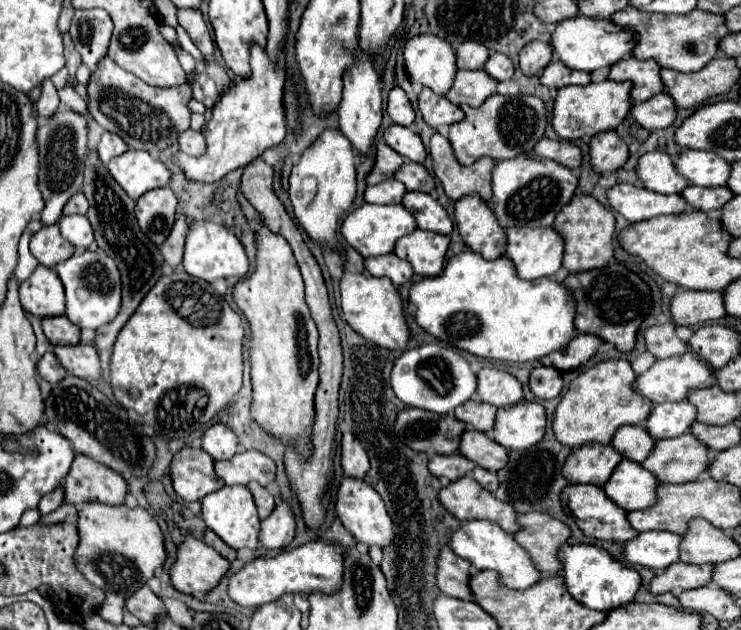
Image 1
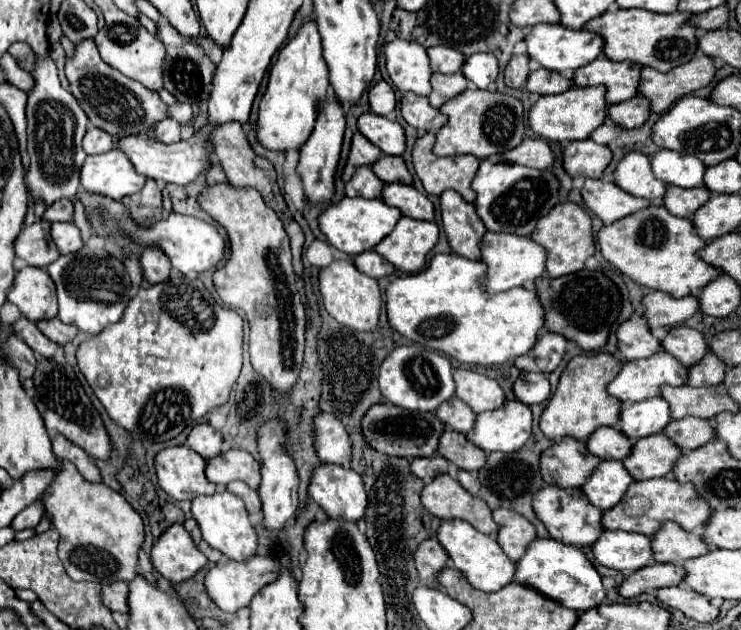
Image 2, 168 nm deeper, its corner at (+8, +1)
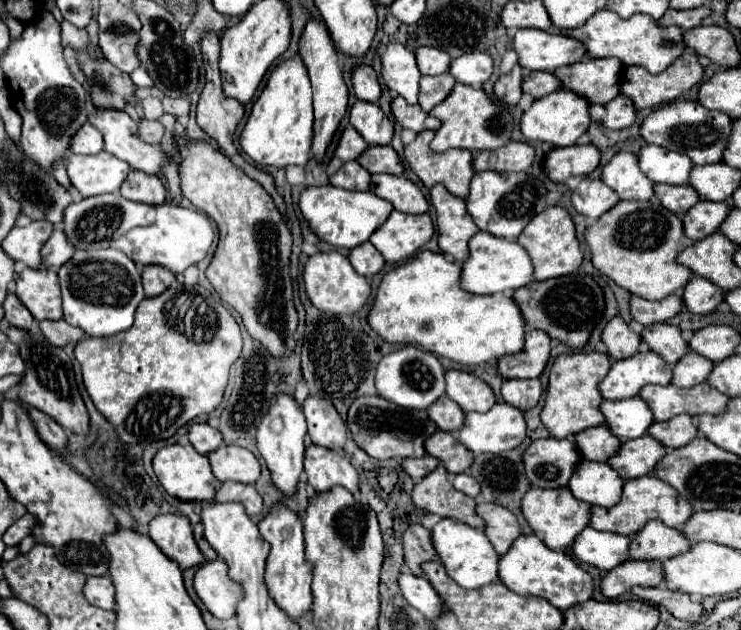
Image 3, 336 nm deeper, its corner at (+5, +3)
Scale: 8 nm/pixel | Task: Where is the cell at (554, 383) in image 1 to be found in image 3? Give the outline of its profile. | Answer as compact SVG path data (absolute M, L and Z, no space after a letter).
M507 379L501 387L501 395L509 405L527 411L539 403L543 387L539 379Z

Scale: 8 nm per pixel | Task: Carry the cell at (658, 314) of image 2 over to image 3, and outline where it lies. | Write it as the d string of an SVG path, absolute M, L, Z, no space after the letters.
M637 295L631 297L631 315L641 325L665 323L671 317L675 317L681 309L683 309L683 301L679 295L669 295L661 301L649 301Z

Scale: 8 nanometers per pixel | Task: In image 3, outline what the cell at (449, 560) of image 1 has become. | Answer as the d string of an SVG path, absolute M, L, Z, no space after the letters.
M409 525L403 535L405 565L413 575L423 577L421 565L435 559L435 547L431 545L431 533L423 525Z

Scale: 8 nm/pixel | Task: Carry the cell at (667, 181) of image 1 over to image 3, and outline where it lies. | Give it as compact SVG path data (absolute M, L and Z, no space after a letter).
M617 153L603 167L603 183L609 185L621 199L647 201L655 195L653 181L639 169L639 159L633 153Z

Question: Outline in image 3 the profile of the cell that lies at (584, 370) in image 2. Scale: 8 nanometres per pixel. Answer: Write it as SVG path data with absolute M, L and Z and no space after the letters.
M597 351L557 357L555 365L551 367L547 399L541 411L541 421L553 437L565 439L581 433L587 427L603 425L603 413L599 413L599 405L603 403L603 397L599 393L599 381L607 375L609 365L611 359L605 353L597 353Z

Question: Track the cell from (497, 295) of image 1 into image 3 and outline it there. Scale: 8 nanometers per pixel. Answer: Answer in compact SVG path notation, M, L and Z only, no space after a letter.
M419 251L419 255L411 257L397 269L383 275L375 305L371 309L371 327L391 343L409 343L419 345L437 357L447 357L461 365L481 365L487 361L497 361L507 353L517 353L523 349L525 341L525 325L523 313L519 313L519 305L511 301L511 295L469 295L461 287L461 265L447 259L443 253Z

